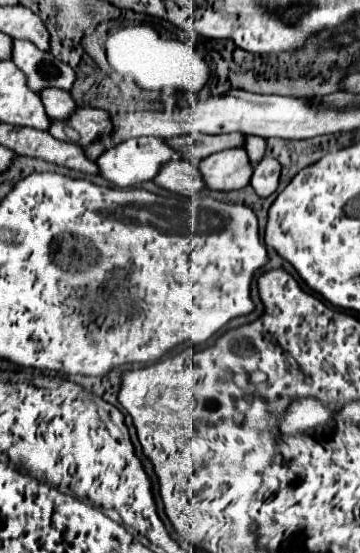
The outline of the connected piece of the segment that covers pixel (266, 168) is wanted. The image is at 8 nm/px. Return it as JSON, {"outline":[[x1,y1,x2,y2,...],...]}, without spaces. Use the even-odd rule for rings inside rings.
{"outline":[[265,157,259,165,255,165,255,171,251,177,251,187,255,189,257,195,269,197,279,187,279,175,281,175,279,161,273,157]]}

